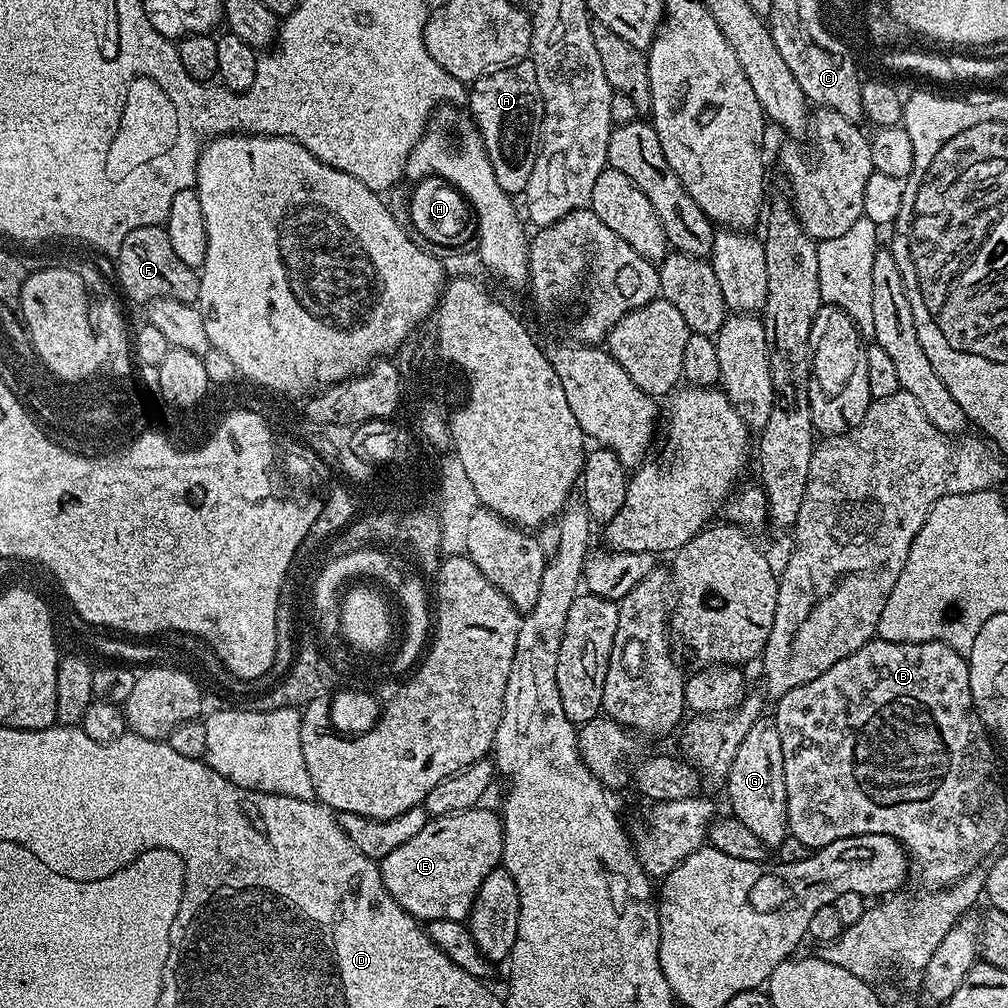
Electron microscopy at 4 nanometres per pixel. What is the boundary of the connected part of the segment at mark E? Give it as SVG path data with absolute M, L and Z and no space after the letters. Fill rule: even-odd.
M477 806L467 809L465 812L446 814L429 819L426 826L422 826L422 830L418 830L418 834L414 834L414 838L402 842L402 846L398 846L398 850L390 850L390 854L386 854L384 859L379 861L380 877L386 886L386 890L394 898L394 902L398 902L398 906L402 906L402 910L406 910L411 916L415 916L417 921L427 922L430 920L462 920L467 921L468 915L472 912L472 907L476 901L476 895L480 892L482 882L486 882L486 874L490 874L494 869L501 867L504 858L504 821L499 811L491 812L485 806Z

